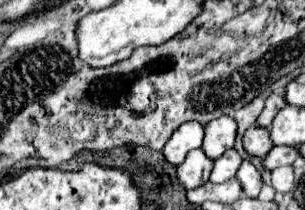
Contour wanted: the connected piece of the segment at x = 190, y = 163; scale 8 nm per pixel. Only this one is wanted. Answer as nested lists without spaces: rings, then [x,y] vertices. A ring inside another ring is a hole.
[[[197,148],[187,154],[185,162],[177,166],[177,178],[185,188],[197,188],[197,184],[205,182],[213,170],[215,160],[209,158],[203,148]]]

